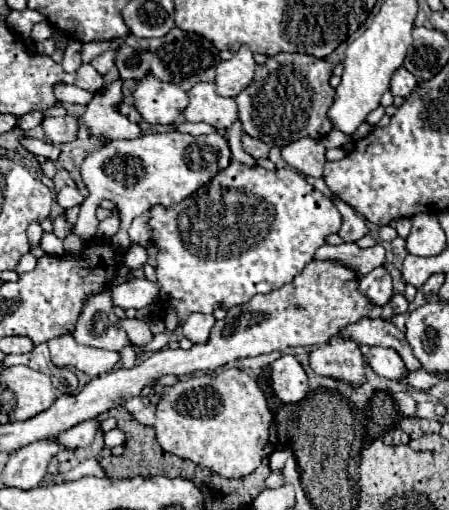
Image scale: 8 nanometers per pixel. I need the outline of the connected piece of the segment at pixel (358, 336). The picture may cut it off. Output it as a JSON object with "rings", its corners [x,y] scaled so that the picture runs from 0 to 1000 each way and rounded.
{"rings":[[[808,624],[800,627],[800,635],[782,635],[759,651],[764,663],[782,663],[795,675],[817,675],[817,678],[857,678],[857,682],[875,682],[889,690],[889,698],[902,710],[902,722],[911,729],[924,729],[938,722],[933,706],[920,698],[915,678],[902,667],[902,655],[880,643],[866,627],[849,627],[849,624]]]}

